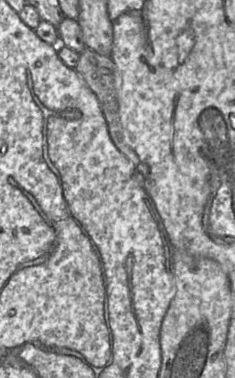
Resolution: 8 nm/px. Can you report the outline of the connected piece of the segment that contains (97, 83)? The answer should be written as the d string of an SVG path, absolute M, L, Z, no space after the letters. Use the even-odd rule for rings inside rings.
M86 48L79 54L75 71L98 99L115 144L135 167L138 166L139 173L145 175L146 165L133 152L120 122L115 65L112 59Z

